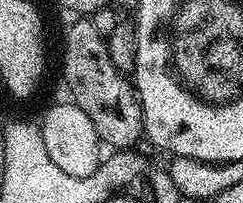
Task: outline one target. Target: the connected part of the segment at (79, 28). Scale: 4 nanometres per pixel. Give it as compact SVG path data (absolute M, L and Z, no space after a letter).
M91 20L74 23L64 30L64 65L62 72L72 79L72 88L78 101L78 108L86 112L105 147L117 151L135 147L135 142L144 134L144 117L140 99L136 97L136 87L129 75L110 60L110 52L105 35L94 28Z

